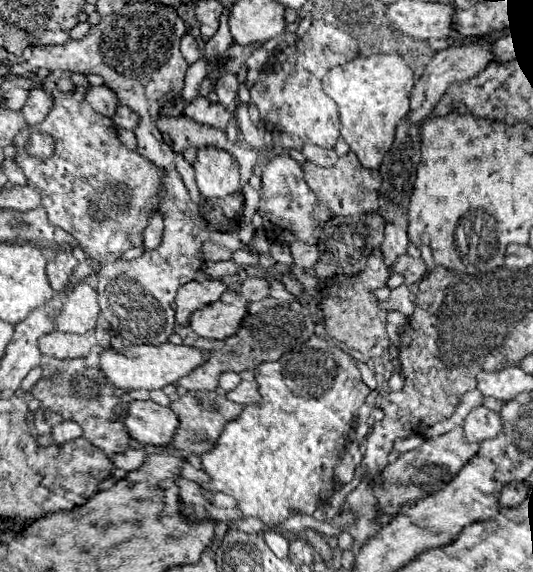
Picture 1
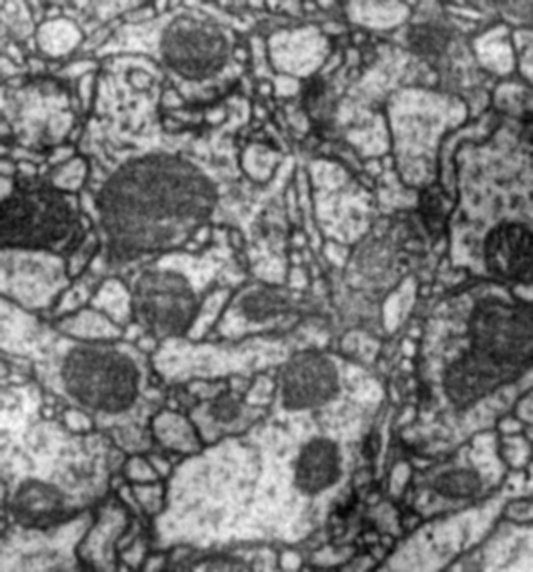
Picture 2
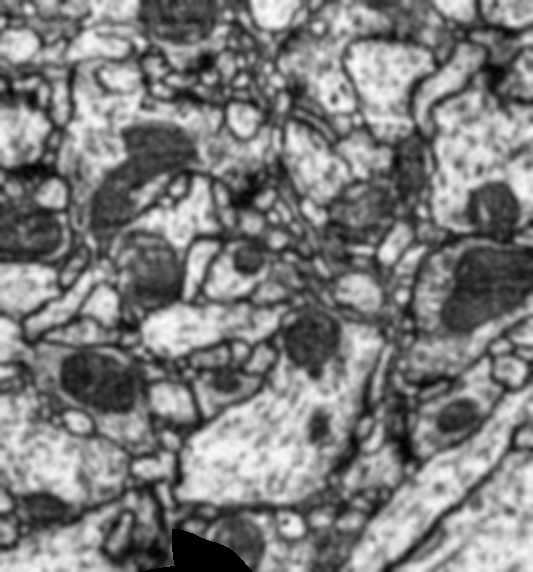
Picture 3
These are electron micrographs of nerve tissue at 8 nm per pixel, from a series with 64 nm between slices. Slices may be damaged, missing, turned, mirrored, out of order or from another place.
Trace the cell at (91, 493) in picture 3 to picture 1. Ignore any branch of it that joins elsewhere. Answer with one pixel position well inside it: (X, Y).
(10, 480)

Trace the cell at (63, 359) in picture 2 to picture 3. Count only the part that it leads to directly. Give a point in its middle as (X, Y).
(98, 381)

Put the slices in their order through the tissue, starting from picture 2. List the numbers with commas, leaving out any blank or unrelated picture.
2, 3, 1

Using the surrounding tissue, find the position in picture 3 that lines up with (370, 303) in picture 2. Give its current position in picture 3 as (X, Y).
(358, 262)

